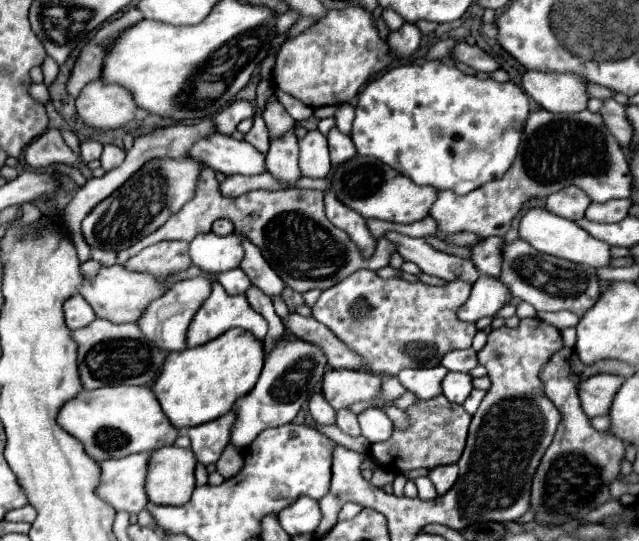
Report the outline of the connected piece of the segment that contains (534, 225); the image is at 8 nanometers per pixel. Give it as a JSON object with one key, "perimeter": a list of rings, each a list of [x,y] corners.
{"perimeter":[[[530,208],[522,220],[520,220],[520,238],[526,240],[528,244],[532,244],[538,252],[550,254],[550,256],[558,256],[564,260],[572,260],[576,264],[588,264],[592,268],[602,268],[608,266],[612,256],[610,256],[610,246],[592,238],[584,228],[580,228],[576,222],[560,218],[552,212],[548,212],[546,208]]]}

